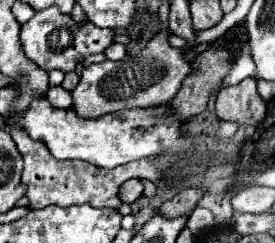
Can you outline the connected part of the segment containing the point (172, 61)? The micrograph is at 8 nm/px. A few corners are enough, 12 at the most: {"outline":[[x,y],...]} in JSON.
{"outline":[[157,33],[139,57],[87,67],[79,117],[167,103],[191,65]]}

